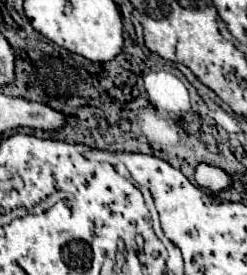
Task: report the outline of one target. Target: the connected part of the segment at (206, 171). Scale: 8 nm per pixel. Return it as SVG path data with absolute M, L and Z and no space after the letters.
M201 163L195 169L195 181L199 187L209 189L209 191L223 191L231 185L231 179L223 169L213 167L213 165L205 165L205 163Z

